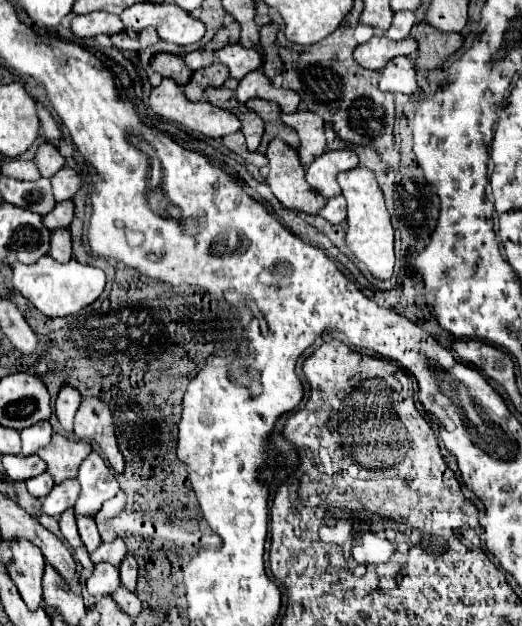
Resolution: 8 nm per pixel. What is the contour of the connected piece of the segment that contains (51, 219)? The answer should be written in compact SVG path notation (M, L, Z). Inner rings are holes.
M66 200L66 202L58 202L56 208L42 218L42 222L48 226L48 230L68 228L72 222L72 216L74 216L74 204L72 200Z

